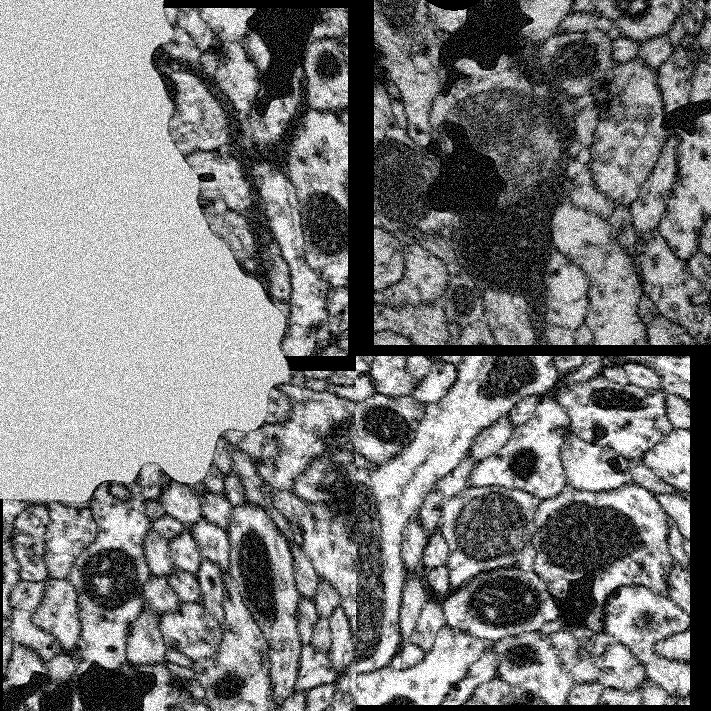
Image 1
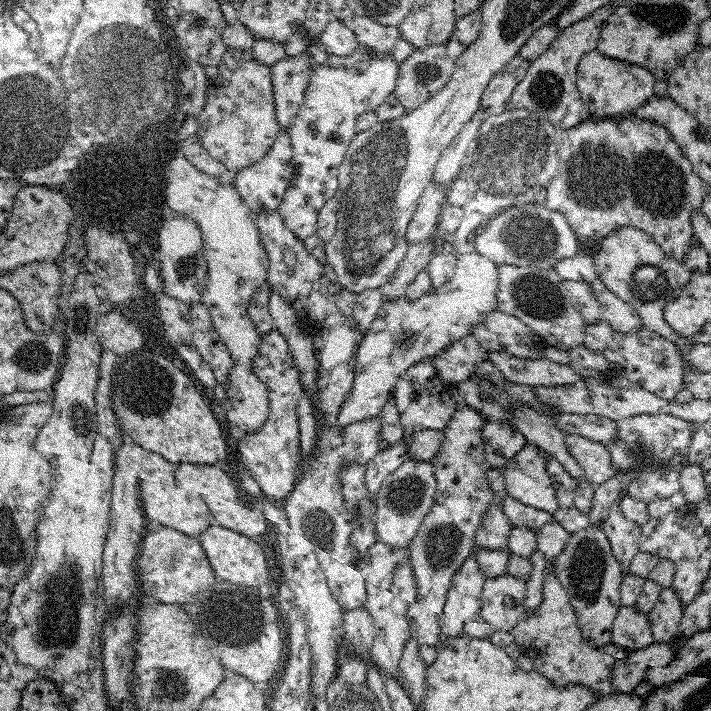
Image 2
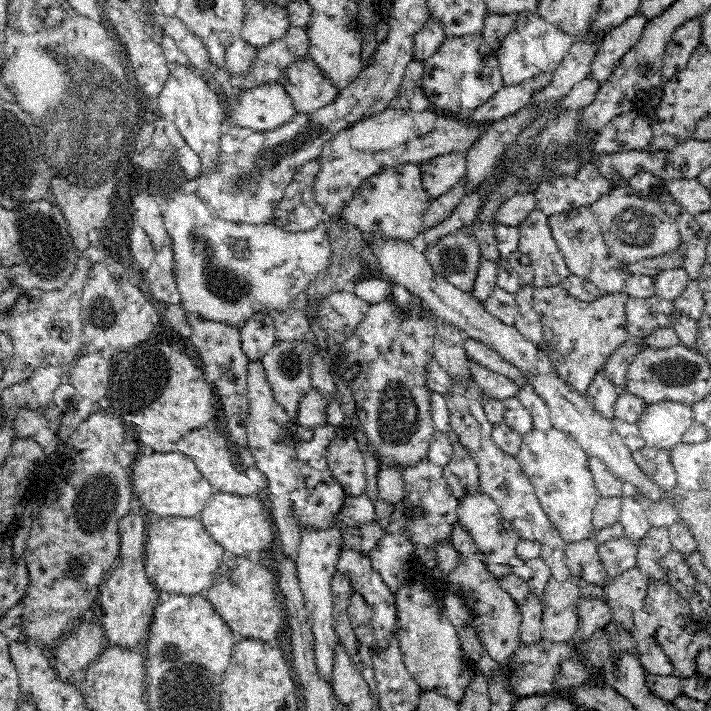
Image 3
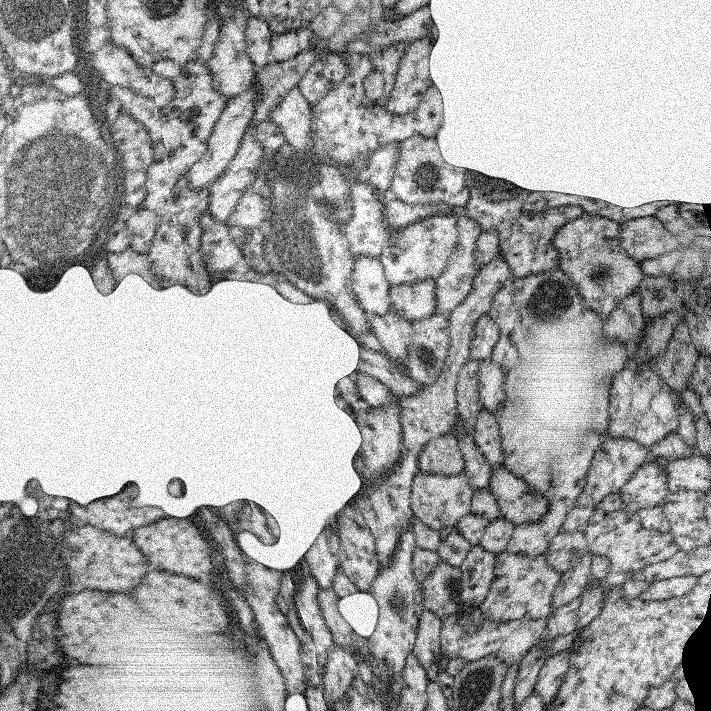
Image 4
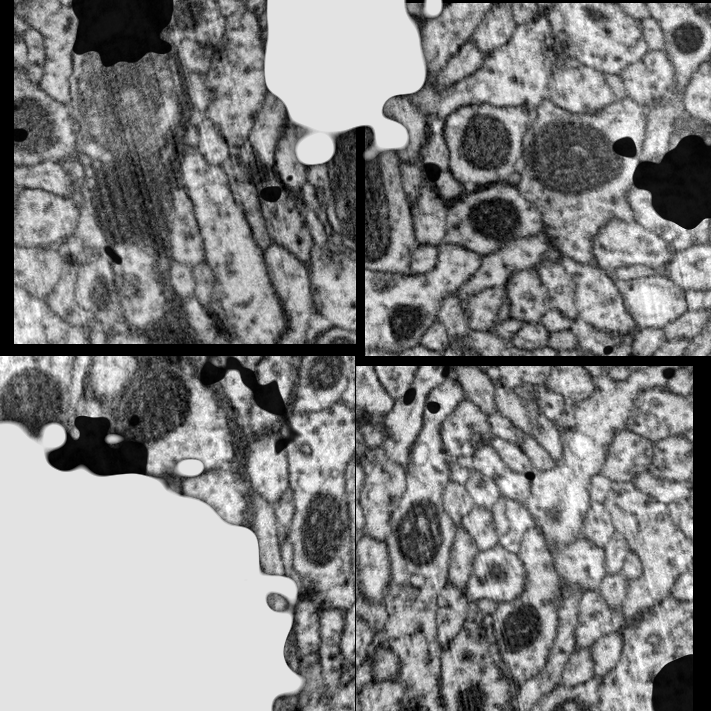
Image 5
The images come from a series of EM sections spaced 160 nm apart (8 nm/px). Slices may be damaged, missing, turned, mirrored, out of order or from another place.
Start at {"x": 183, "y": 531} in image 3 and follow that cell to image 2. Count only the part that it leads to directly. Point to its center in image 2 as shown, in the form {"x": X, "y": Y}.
{"x": 175, "y": 570}

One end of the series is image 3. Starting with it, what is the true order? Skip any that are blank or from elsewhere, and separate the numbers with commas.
3, 4, 5, 1, 2

